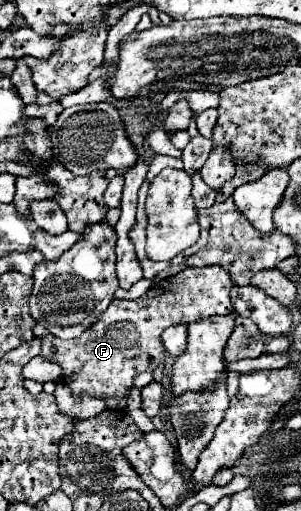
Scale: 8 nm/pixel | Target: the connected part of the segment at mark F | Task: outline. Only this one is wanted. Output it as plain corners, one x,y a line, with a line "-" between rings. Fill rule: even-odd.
187,267
187,269
179,271
177,275
155,281
155,285
141,299
133,299
133,301
117,301
115,299
115,301
111,301
111,305
95,321
95,325
85,329
83,335
77,337
77,339
63,341
63,339
47,333
47,329
43,329
41,325
35,327
35,337
39,337
43,341
41,355
63,367
61,379
73,389
75,395
85,391
93,397
102,398
108,409
113,410
118,406
125,406
127,392
133,385
133,377
137,373
153,371
159,363
163,363
165,349
163,349
163,343
161,343
161,333
175,323
187,325
187,323
207,319
207,317
213,317
213,315
229,315
231,309
233,309
231,299
229,299
231,287
233,287
233,281
231,281
229,273
225,273
225,269
219,269
219,267

